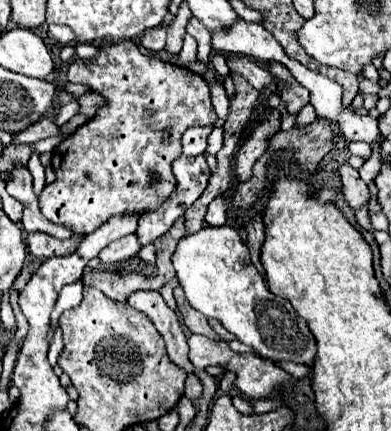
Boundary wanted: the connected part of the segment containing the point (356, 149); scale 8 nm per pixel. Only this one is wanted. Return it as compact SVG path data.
M352 142L352 144L350 144L350 154L368 160L368 158L372 156L372 148L370 148L368 144L362 144L362 142Z

